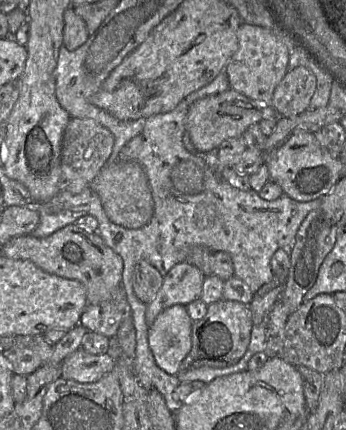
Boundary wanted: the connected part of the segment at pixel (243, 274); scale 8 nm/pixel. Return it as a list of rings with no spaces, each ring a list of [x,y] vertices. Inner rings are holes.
[[[222,72],[210,83],[186,96],[173,110],[147,118],[140,134],[126,143],[119,152],[117,161],[136,162],[146,174],[154,213],[145,226],[125,229],[112,223],[103,210],[99,196],[89,187],[80,194],[61,191],[46,202],[30,199],[32,206],[29,207],[34,209],[40,218],[37,227],[30,233],[35,238],[48,237],[68,225],[75,224],[84,216],[92,216],[97,220],[97,235],[121,258],[123,264],[121,286],[131,308],[135,329],[136,357],[132,362],[134,376],[147,391],[156,389],[163,396],[171,412],[176,411],[181,405],[173,398],[173,392],[179,383],[201,381],[209,384],[216,378],[246,371],[251,357],[265,349],[266,319],[259,325],[253,325],[247,350],[237,364],[226,368],[201,367],[179,371],[176,376],[169,375],[156,365],[148,346],[146,305],[135,297],[132,289],[135,264],[145,260],[164,277],[173,266],[186,260],[188,250],[192,246],[204,246],[212,252],[228,253],[232,258],[234,277],[244,282],[255,295],[262,286],[273,279],[270,261],[274,253],[282,249],[290,255],[300,225],[320,204],[320,198],[309,202],[297,202],[285,194],[274,201],[266,201],[252,190],[235,189],[202,158],[191,154],[184,147],[185,119],[189,107],[199,99],[221,94],[228,89],[228,80]]]

